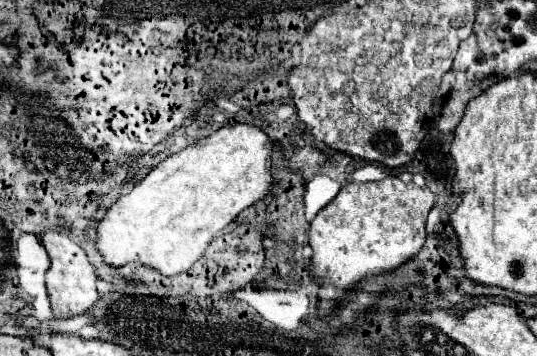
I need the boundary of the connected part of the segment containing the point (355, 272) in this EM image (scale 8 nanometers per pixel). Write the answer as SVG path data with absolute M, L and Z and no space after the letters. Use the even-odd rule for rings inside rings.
M387 176L379 182L349 182L339 194L317 212L309 228L309 244L313 248L313 274L323 280L319 290L319 314L329 314L337 302L345 298L345 290L353 288L365 274L379 274L381 270L395 268L407 258L415 256L425 244L425 220L433 208L435 194L427 186L417 186L415 182L405 184L397 176Z

